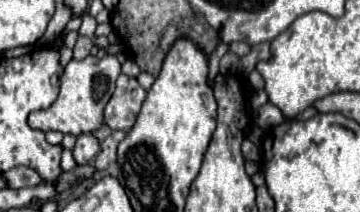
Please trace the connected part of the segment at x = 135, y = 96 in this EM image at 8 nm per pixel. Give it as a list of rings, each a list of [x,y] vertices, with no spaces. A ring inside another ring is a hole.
[[[120,74],[116,82],[116,90],[110,102],[106,104],[104,122],[112,130],[130,130],[132,124],[136,122],[144,98],[146,98],[146,90],[138,84],[138,80]]]

